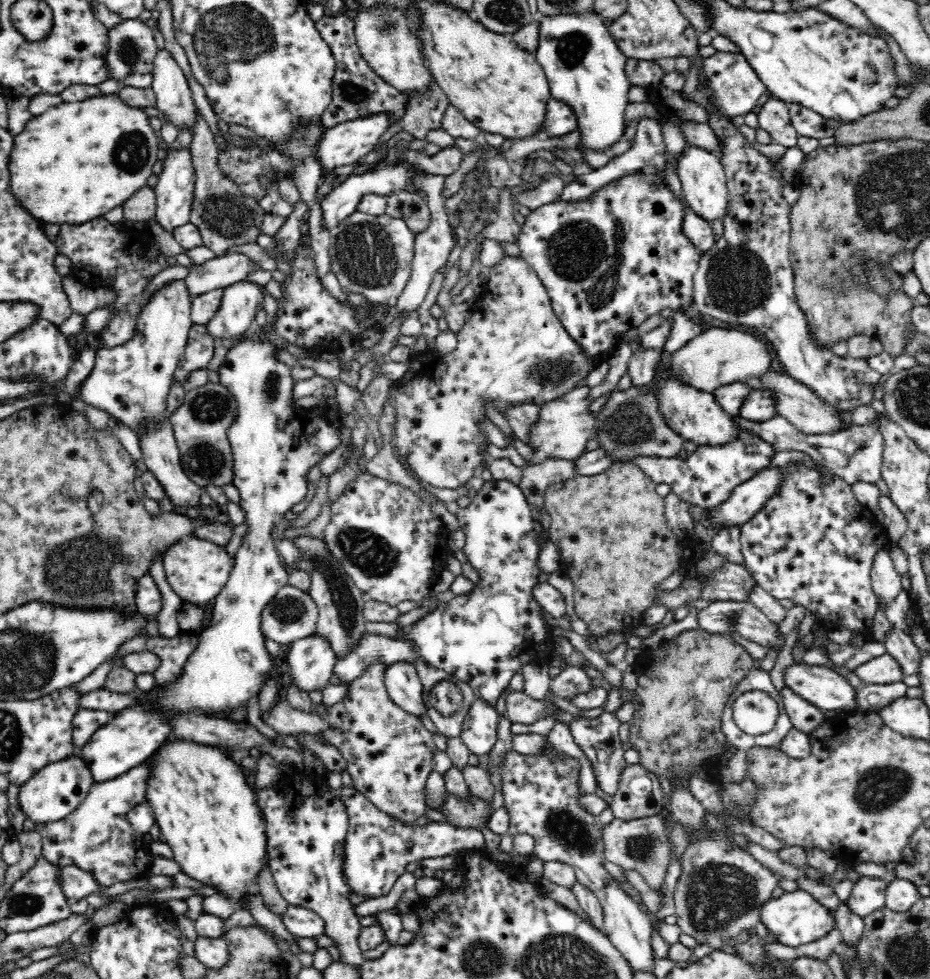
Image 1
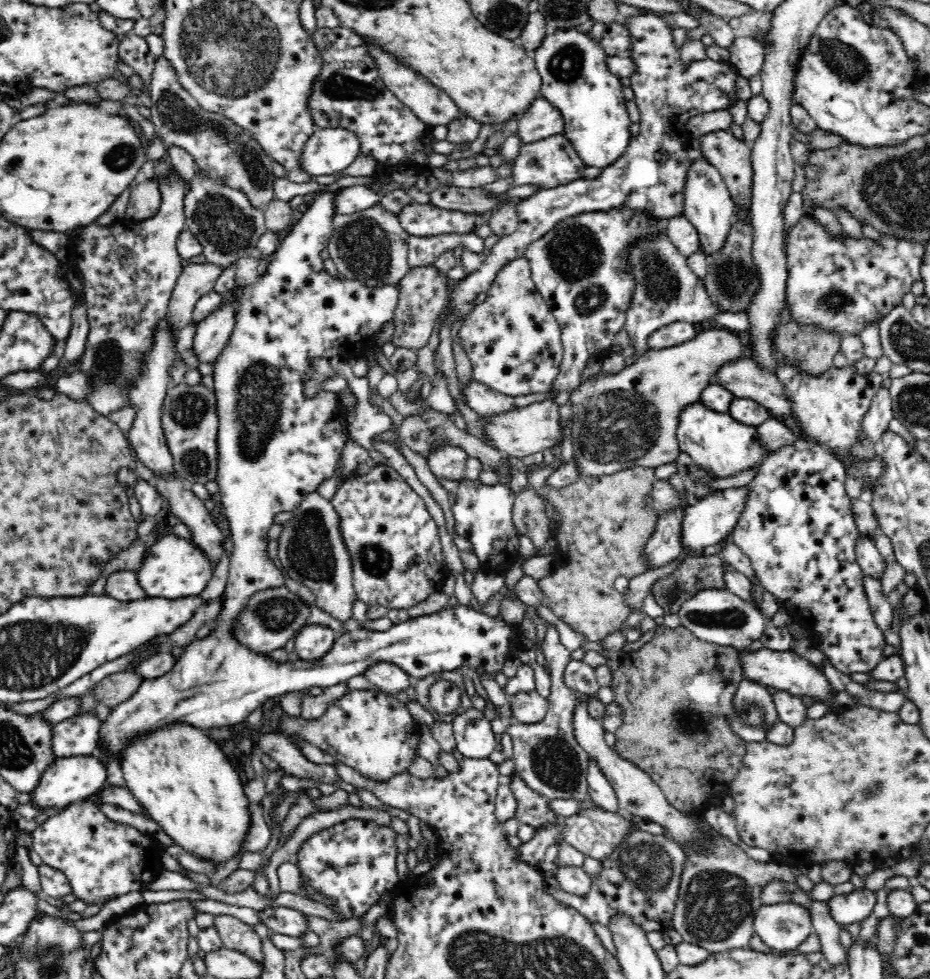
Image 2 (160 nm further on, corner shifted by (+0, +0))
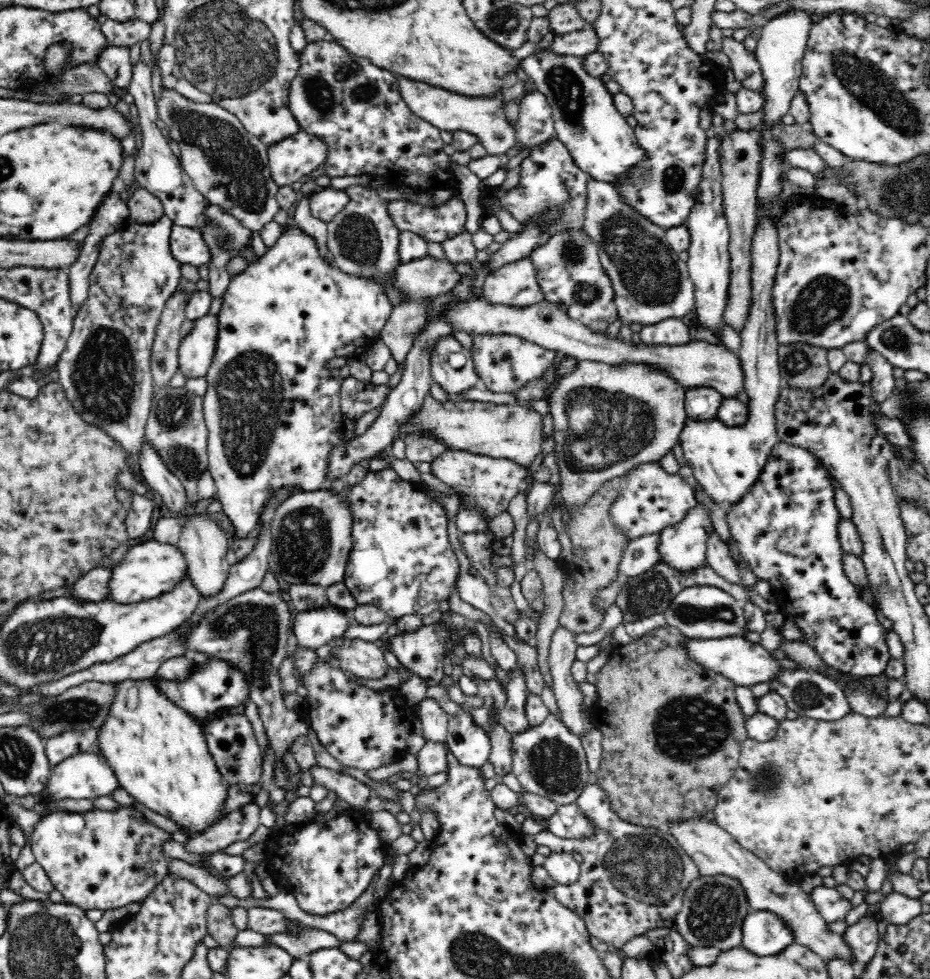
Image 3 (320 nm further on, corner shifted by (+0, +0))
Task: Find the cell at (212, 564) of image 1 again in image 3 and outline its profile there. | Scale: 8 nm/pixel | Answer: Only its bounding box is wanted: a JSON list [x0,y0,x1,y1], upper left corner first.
[104,540,187,605]

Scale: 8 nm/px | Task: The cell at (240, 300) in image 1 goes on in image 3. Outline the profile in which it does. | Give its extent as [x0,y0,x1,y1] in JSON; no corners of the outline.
[178,314,217,379]

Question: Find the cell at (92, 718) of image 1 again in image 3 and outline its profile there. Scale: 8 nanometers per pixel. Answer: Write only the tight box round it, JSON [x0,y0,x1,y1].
[44,728,98,768]

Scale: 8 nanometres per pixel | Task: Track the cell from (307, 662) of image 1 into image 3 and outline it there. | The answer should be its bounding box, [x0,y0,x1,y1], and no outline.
[293,603,354,652]

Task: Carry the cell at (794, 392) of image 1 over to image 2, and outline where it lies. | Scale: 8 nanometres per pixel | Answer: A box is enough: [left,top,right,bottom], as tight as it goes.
[710,357,792,417]

